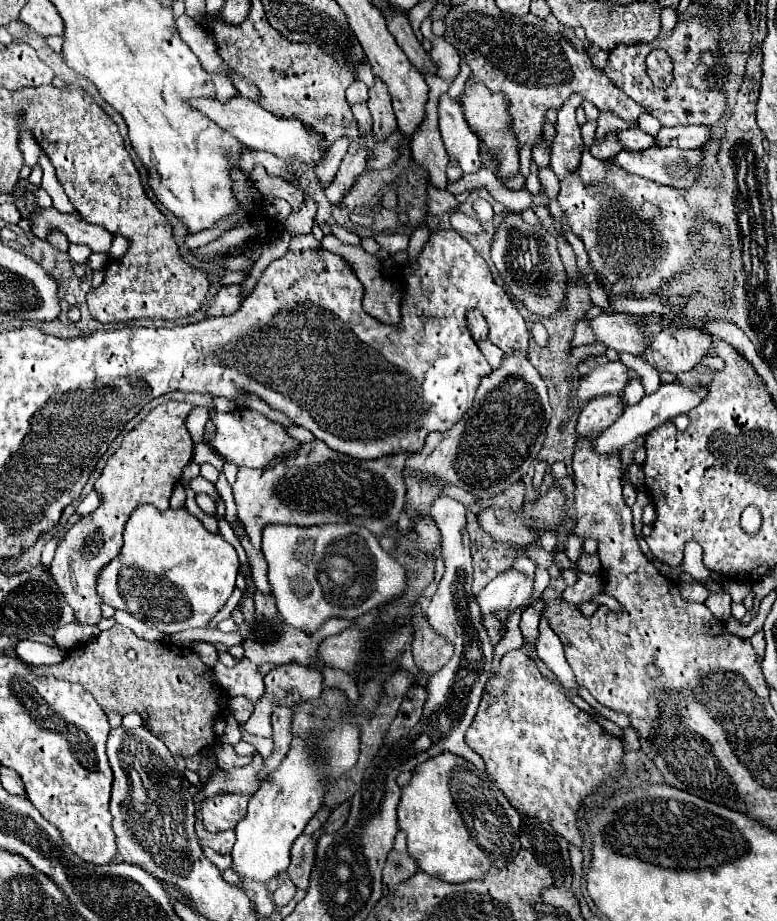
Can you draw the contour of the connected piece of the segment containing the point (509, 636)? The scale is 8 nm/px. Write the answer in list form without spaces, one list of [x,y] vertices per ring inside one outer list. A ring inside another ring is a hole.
[[[529,603],[527,607],[517,609],[507,620],[507,632],[500,643],[495,646],[494,650],[493,667],[495,667],[495,673],[497,673],[497,669],[499,669],[499,663],[501,663],[503,654],[515,647],[518,649],[523,646],[523,637],[519,627],[520,618],[522,612],[532,604],[533,603]]]

